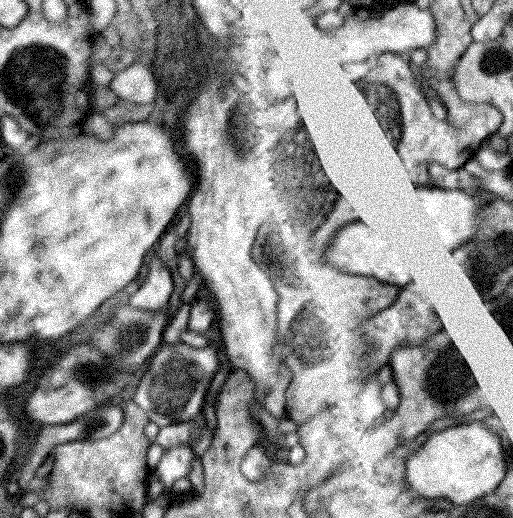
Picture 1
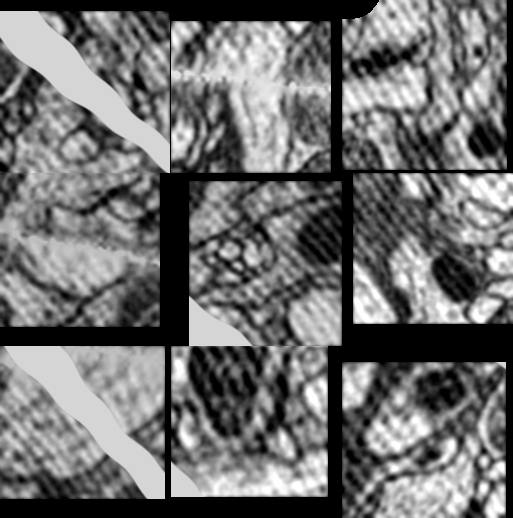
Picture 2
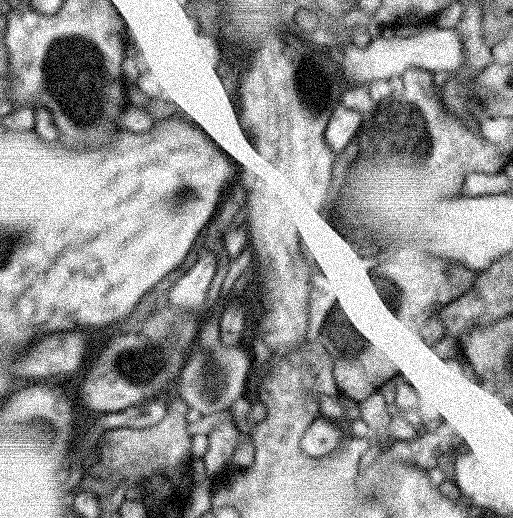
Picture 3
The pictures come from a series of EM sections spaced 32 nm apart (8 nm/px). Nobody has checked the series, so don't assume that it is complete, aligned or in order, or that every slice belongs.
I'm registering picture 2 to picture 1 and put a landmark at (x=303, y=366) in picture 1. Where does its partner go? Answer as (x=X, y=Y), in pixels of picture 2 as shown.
(x=152, y=39)

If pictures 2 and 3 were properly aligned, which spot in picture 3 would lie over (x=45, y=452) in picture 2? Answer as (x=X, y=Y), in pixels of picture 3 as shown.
(x=81, y=300)

